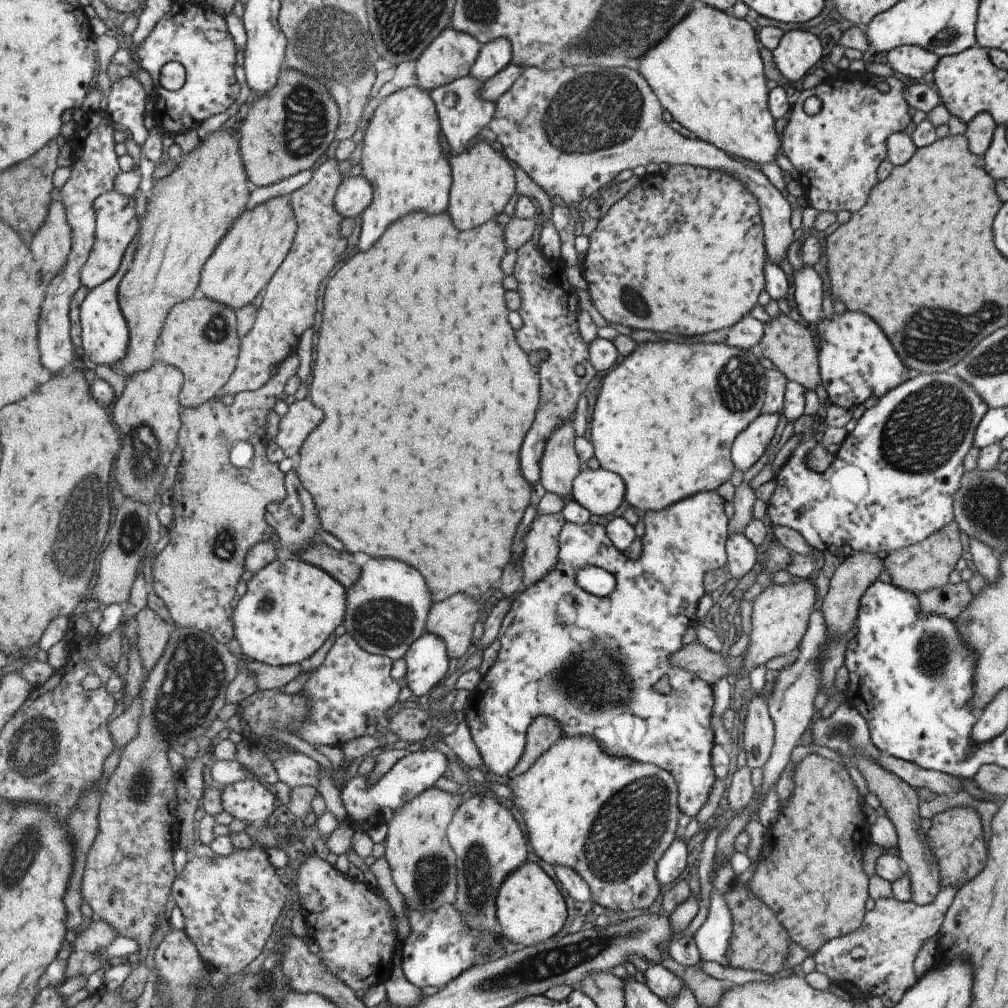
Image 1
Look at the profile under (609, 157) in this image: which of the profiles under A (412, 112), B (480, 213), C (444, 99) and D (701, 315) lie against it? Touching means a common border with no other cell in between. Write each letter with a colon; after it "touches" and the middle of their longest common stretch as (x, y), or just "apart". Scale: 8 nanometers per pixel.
A: apart
B: touches (499, 150)
C: touches (491, 115)
D: touches (739, 182)

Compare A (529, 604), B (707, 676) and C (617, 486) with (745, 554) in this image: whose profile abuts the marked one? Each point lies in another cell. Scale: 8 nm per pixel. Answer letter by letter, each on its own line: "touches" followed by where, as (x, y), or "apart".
A: touches (724, 549)
B: apart
C: apart

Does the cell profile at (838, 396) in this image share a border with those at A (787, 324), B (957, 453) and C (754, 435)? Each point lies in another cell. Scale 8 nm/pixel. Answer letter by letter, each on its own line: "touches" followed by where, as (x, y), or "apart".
A: touches (817, 367)
B: touches (893, 386)
C: apart

